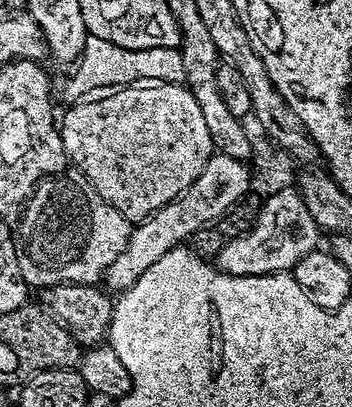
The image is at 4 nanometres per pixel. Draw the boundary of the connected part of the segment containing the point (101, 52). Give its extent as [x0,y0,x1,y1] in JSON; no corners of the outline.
[69,35,185,95]

